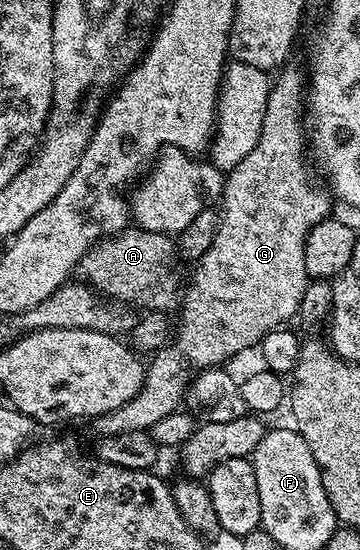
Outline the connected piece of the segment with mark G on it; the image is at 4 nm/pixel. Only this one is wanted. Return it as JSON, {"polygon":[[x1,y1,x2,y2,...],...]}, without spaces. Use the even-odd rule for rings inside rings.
{"polygon":[[288,65,279,72,280,75,275,76,272,83,272,92,268,95,266,101,266,117,262,121,262,137,258,137,258,145,254,145,254,150,249,156,244,157,238,165,234,165,232,170,224,176,224,191,218,200,218,214,220,224,214,233,214,241,210,245,210,249,206,249,206,253,195,264,196,272,192,275,192,280,187,280,186,286,182,291,182,298,178,308,178,316,180,315,180,324,175,324,174,334,169,342,165,343,159,351,151,356,152,359,147,360,146,370,144,373,144,383,138,389,138,393,134,398,122,405,113,412,102,413,91,420,93,436,96,437,114,437,116,433,134,433,135,431,151,432,154,425,158,425,158,421,162,421,162,417,166,417,170,413,181,410,182,404,185,402,188,394,188,386,192,380,202,371,208,370,209,367,219,367,227,364,227,359,232,359,235,355,243,353,247,347,255,348,260,340,266,337,266,333,283,328,287,319,295,320,300,310,300,302,302,301,302,293,306,293,309,280,306,278,306,261,304,260,304,246,306,245,306,237,310,233,310,229,314,229,314,225,318,225,323,219,329,218,333,214,332,203,333,196,330,194,327,186,318,182,317,176,314,174,313,168,310,166,309,160,306,158,306,123,302,116,306,111,306,75,299,71,298,68]]}

